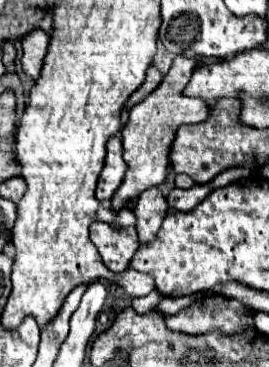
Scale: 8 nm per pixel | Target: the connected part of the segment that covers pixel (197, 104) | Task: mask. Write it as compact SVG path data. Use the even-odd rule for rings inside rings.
M176 55L168 75L162 79L158 89L154 89L144 101L134 105L130 109L130 119L126 127L122 129L122 145L124 145L124 161L128 163L126 177L122 185L118 187L118 193L112 197L112 209L118 211L124 207L128 199L138 197L142 191L162 185L166 181L168 169L170 169L170 149L176 139L176 131L180 125L186 123L202 123L210 117L210 107L204 99L186 97L184 87L188 85L194 69L200 65L194 57L188 55Z

